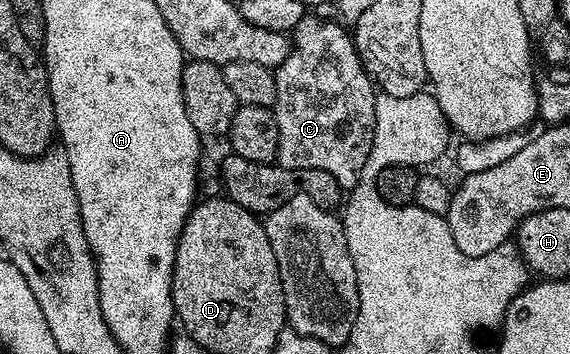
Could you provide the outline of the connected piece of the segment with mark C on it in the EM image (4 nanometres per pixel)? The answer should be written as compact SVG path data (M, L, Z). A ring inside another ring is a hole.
M305 16L293 31L293 53L275 70L277 100L273 113L279 133L278 165L285 168L321 168L329 172L344 191L354 191L365 162L373 148L374 104L377 95L373 79L367 73L359 53L355 51L355 40L335 22L327 18Z

